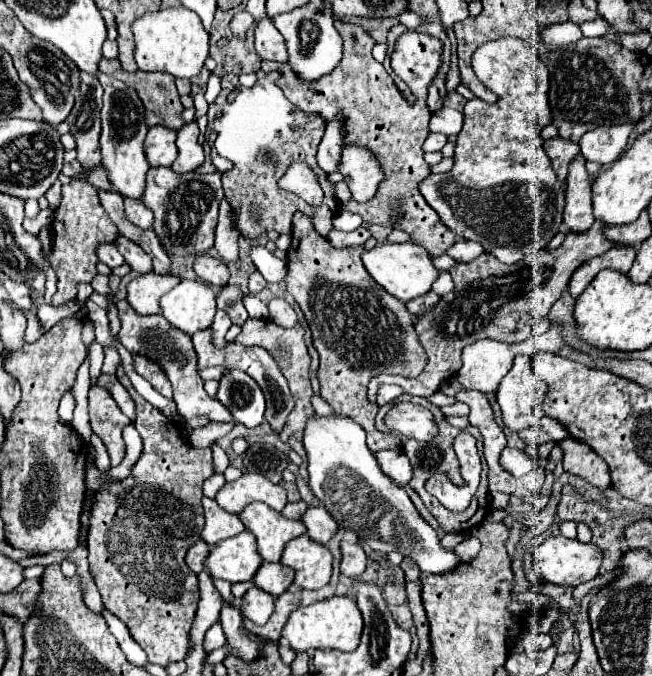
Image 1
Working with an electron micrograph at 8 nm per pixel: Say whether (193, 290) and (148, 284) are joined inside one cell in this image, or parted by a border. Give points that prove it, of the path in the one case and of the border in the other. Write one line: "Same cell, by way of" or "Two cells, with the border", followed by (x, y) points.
Two cells, with the border (160, 314), (160, 307), (158, 304), (159, 299), (161, 299), (161, 297), (165, 295), (165, 293), (171, 291), (173, 287), (176, 287), (182, 280)

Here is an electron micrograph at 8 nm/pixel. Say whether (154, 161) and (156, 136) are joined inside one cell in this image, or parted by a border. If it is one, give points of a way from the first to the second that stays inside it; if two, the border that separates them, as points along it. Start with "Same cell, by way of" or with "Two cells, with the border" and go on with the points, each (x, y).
Same cell, by way of (158, 151)

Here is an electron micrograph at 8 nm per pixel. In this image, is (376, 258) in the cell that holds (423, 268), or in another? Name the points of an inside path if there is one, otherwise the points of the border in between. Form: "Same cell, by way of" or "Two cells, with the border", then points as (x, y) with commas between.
Same cell, by way of (397, 261)

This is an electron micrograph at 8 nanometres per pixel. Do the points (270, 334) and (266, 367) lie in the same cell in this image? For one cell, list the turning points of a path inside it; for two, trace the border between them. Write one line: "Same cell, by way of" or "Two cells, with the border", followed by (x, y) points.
Two cells, with the border (233, 341), (245, 347), (262, 347), (277, 362), (278, 368), (285, 376), (291, 395), (295, 400), (295, 408), (288, 418)

